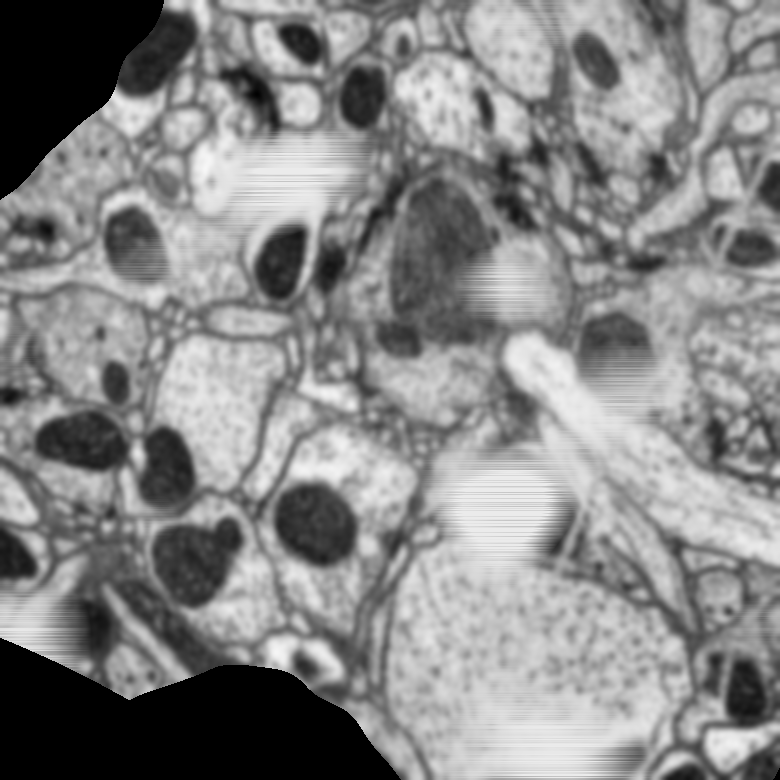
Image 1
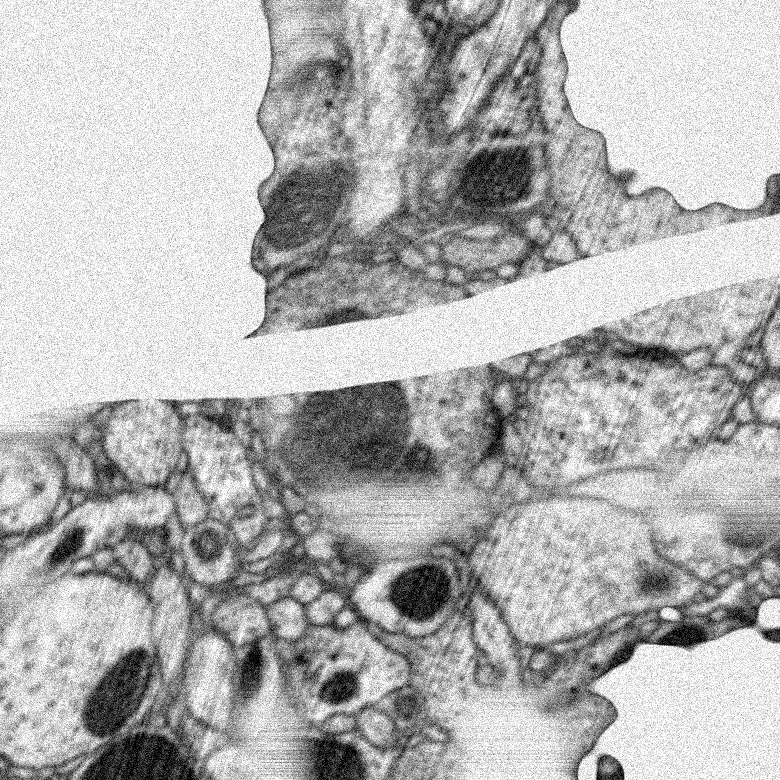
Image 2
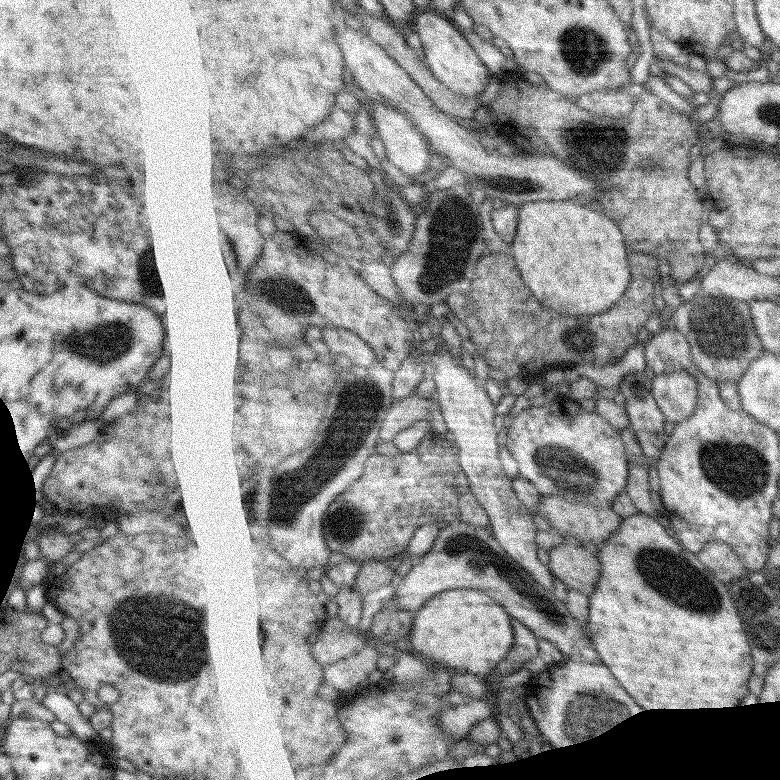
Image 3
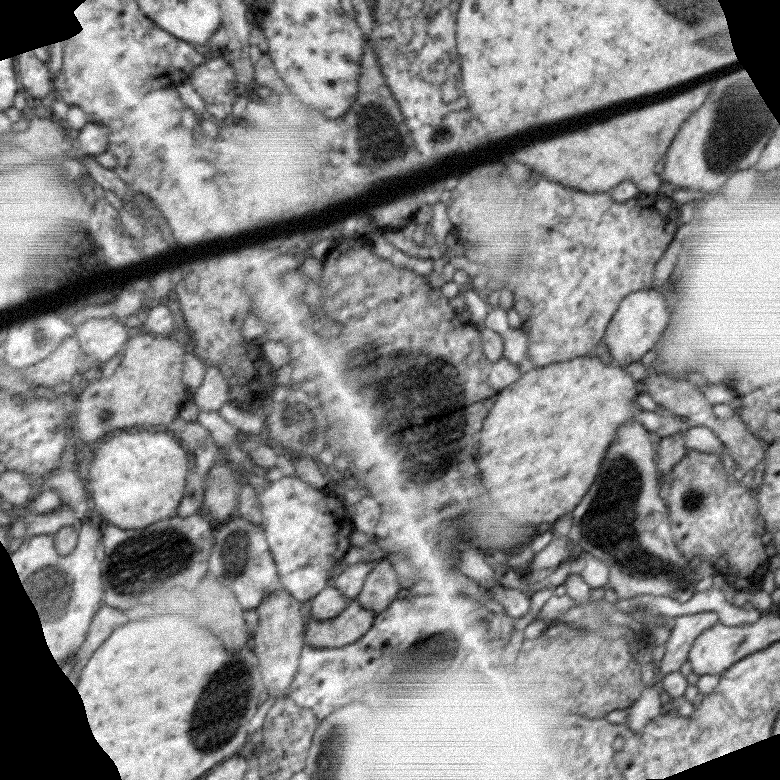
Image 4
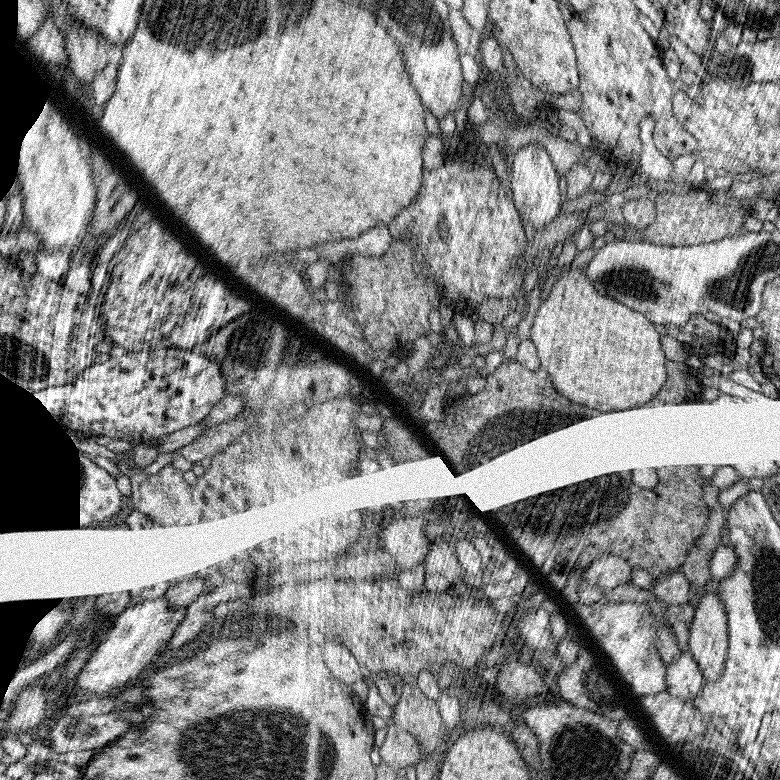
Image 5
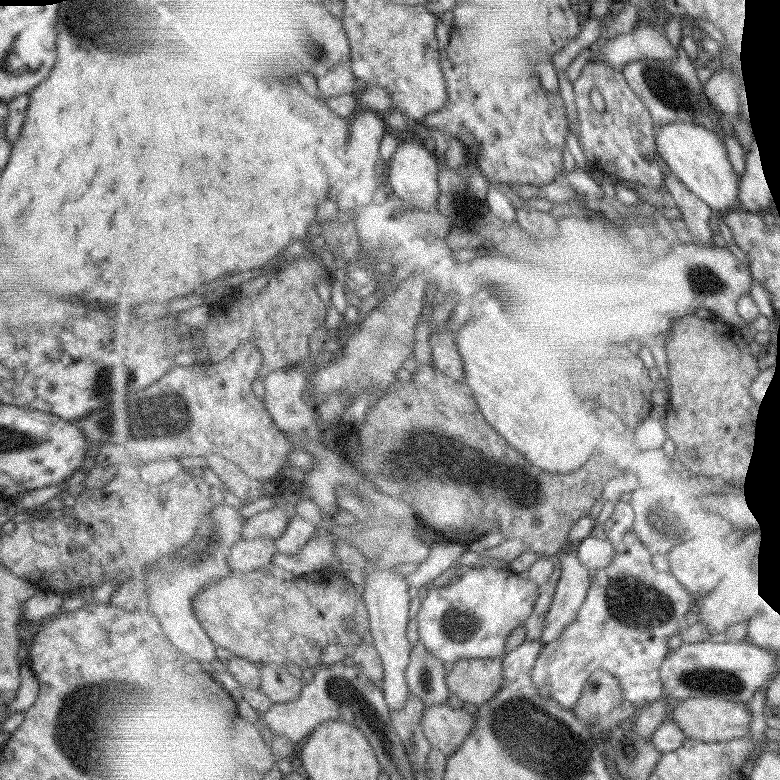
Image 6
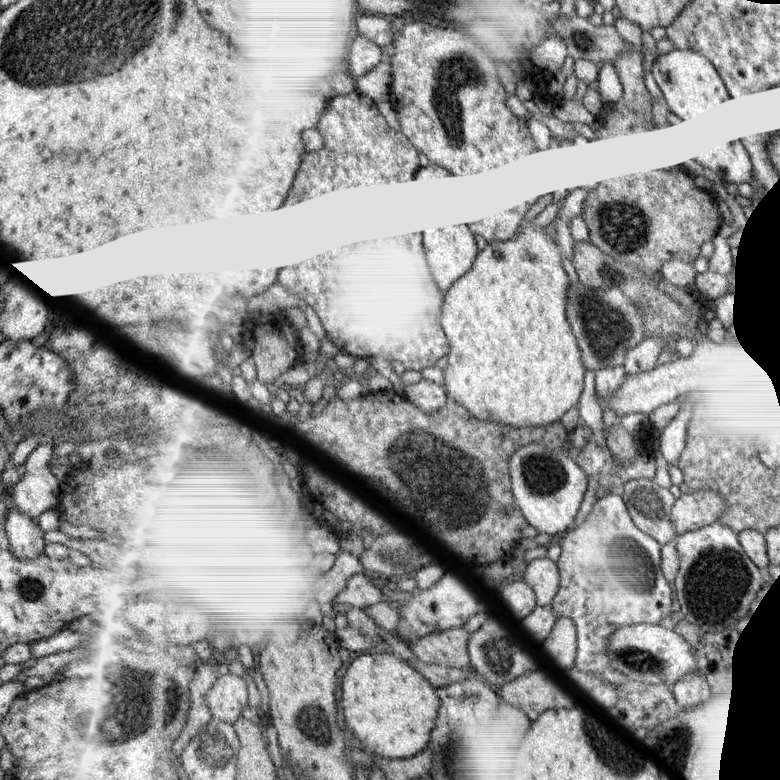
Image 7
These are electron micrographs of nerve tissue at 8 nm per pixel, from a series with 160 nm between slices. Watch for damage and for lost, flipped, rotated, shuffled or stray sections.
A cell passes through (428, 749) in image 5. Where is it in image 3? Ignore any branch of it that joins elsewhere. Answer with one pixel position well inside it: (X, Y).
(372, 576)

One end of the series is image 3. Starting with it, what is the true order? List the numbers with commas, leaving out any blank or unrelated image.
3, 6, 5, 4, 7, 2, 1

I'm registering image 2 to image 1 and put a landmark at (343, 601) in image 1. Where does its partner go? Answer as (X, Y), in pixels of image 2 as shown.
(697, 382)

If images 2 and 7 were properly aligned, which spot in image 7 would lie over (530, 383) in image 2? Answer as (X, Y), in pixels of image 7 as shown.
(340, 357)

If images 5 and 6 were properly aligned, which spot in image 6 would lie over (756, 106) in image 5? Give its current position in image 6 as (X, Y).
(605, 104)

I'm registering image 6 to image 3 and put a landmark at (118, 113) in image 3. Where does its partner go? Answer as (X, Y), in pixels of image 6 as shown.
(148, 228)

